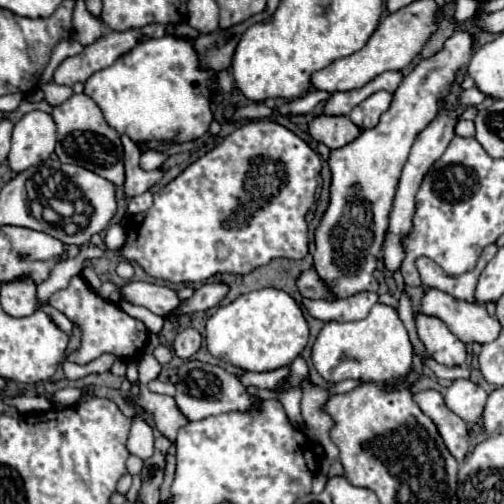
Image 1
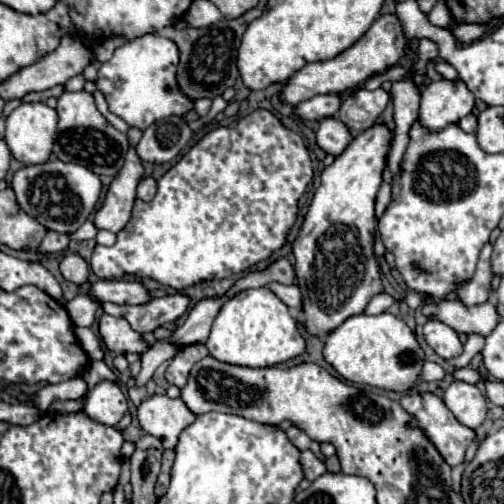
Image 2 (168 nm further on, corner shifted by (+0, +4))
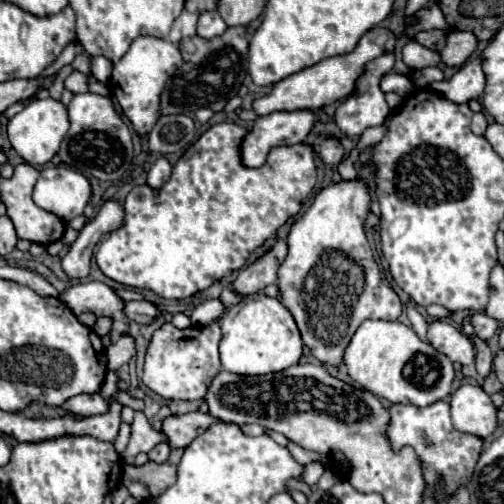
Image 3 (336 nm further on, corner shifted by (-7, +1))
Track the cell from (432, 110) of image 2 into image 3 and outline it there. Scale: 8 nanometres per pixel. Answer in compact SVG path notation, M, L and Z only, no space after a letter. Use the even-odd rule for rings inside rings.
M474 57L462 65L462 69L458 69L452 79L432 83L432 89L454 103L468 103L470 99L478 99L482 95L484 85L486 77L480 65L480 57Z

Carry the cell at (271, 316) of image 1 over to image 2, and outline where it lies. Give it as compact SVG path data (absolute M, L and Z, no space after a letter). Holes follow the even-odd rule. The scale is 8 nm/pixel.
M267 286L243 290L229 298L219 310L211 334L205 342L209 354L219 362L249 366L249 368L265 368L283 364L305 352L305 338L301 336L297 322L285 306Z

